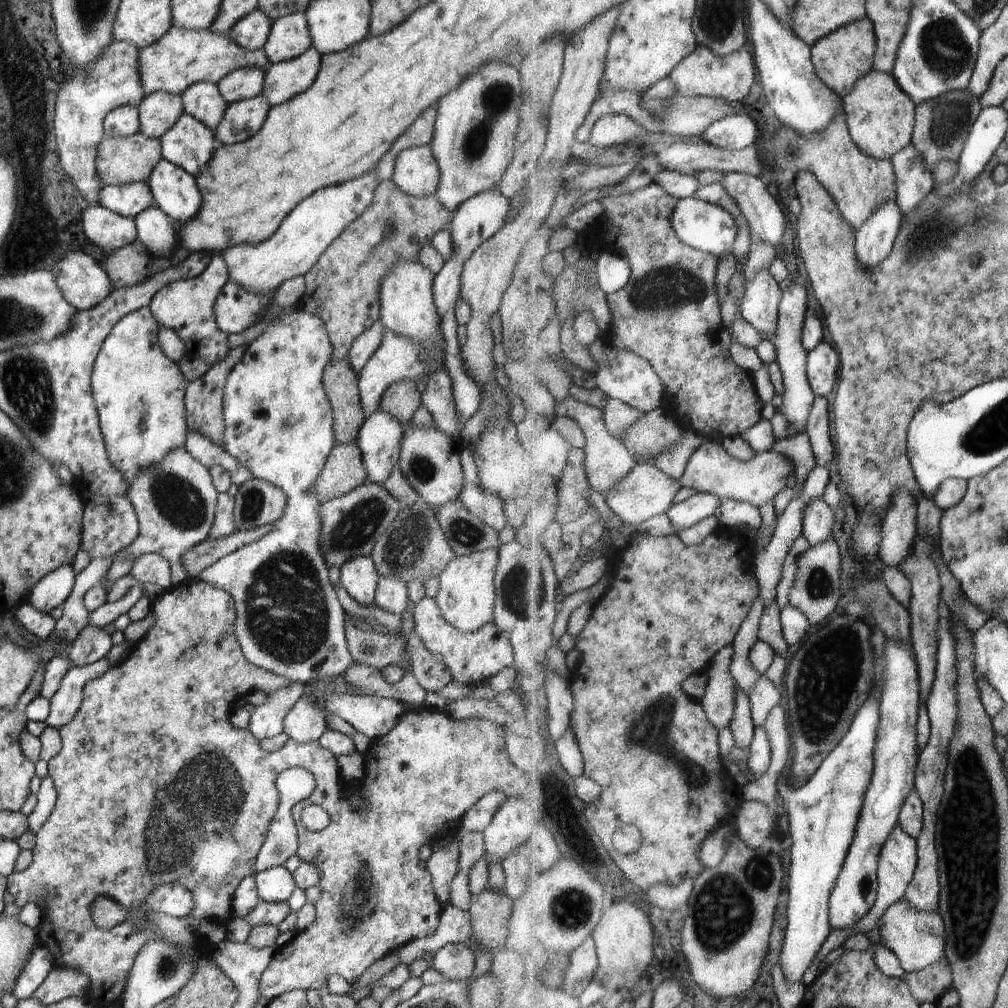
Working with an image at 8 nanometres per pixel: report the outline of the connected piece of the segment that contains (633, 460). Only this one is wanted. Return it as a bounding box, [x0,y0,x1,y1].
[557,398,640,500]

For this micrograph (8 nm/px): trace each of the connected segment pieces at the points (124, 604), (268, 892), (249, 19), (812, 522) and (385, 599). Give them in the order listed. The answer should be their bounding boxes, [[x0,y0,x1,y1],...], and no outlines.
[[85,584,144,627],[254,866,297,903],[227,9,273,51],[803,497,836,546],[374,575,408,615]]

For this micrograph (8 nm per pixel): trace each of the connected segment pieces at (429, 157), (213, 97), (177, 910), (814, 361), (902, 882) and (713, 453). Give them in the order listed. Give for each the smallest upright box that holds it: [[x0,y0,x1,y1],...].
[[392,145,441,197],[182,83,229,131],[143,883,194,919],[809,342,842,398],[802,824,919,986],[682,439,795,509]]

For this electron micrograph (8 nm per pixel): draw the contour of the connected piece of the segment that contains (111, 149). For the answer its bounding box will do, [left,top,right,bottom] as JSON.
[97,133,163,186]

